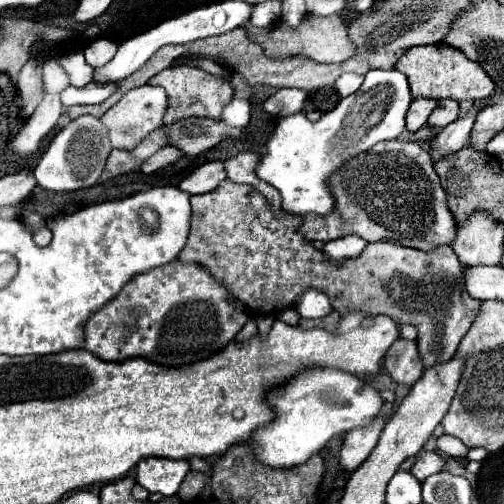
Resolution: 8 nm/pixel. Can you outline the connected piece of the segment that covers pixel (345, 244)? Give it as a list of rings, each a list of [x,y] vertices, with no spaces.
[[[345,235],[333,241],[327,241],[323,247],[323,253],[335,261],[345,261],[345,259],[355,259],[363,253],[367,247],[367,241],[361,239],[359,235]]]

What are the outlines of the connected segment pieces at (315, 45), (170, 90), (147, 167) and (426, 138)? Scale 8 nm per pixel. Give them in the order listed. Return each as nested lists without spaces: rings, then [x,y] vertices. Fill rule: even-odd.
[[[307,15],[299,29],[285,27],[285,23],[281,23],[281,21],[275,21],[273,25],[265,27],[265,29],[257,29],[247,21],[243,25],[243,29],[247,29],[249,35],[255,37],[255,41],[259,45],[263,45],[267,57],[273,57],[273,59],[285,59],[285,57],[291,57],[291,55],[305,55],[305,57],[311,57],[317,63],[341,63],[341,61],[355,55],[355,45],[349,39],[347,27],[345,27],[345,23],[341,21],[339,15],[329,15],[329,17]]]
[[[177,65],[177,67],[167,67],[155,77],[149,79],[149,85],[159,85],[167,91],[169,105],[163,123],[171,125],[171,121],[185,119],[185,117],[209,117],[209,119],[219,119],[223,107],[233,99],[233,87],[227,79],[221,79],[217,75],[211,75],[199,67],[187,67],[187,65]]]
[[[165,145],[165,147],[159,149],[155,155],[151,155],[147,161],[143,161],[141,171],[143,171],[143,173],[155,173],[155,171],[159,171],[159,169],[175,163],[179,157],[181,157],[181,151],[179,151],[179,149],[175,149],[175,147],[171,147],[171,145]]]
[[[425,125],[425,127],[421,127],[419,131],[411,133],[411,141],[415,141],[415,143],[421,143],[421,145],[425,145],[427,149],[431,149],[431,143],[433,143],[433,139],[437,137],[437,133],[439,133],[439,129]]]

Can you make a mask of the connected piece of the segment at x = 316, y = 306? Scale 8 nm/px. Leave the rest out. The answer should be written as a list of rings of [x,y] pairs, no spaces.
[[[307,289],[299,301],[295,303],[295,309],[299,311],[301,317],[305,319],[319,319],[319,317],[327,317],[333,309],[331,309],[331,301],[323,291],[317,289]]]

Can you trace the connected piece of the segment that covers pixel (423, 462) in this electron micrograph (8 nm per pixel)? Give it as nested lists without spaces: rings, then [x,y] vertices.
[[[421,451],[417,455],[415,465],[411,467],[411,473],[423,483],[429,475],[445,471],[445,459],[437,451]]]

